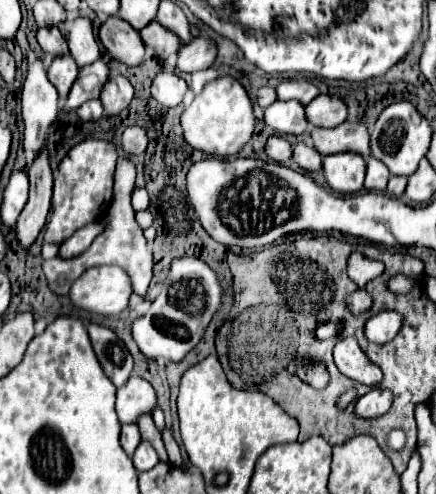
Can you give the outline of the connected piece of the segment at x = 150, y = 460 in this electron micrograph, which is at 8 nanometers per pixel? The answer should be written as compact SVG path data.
M142 442L142 446L138 446L138 450L134 452L132 460L134 460L134 466L136 466L138 472L148 472L160 462L156 450L148 442Z

